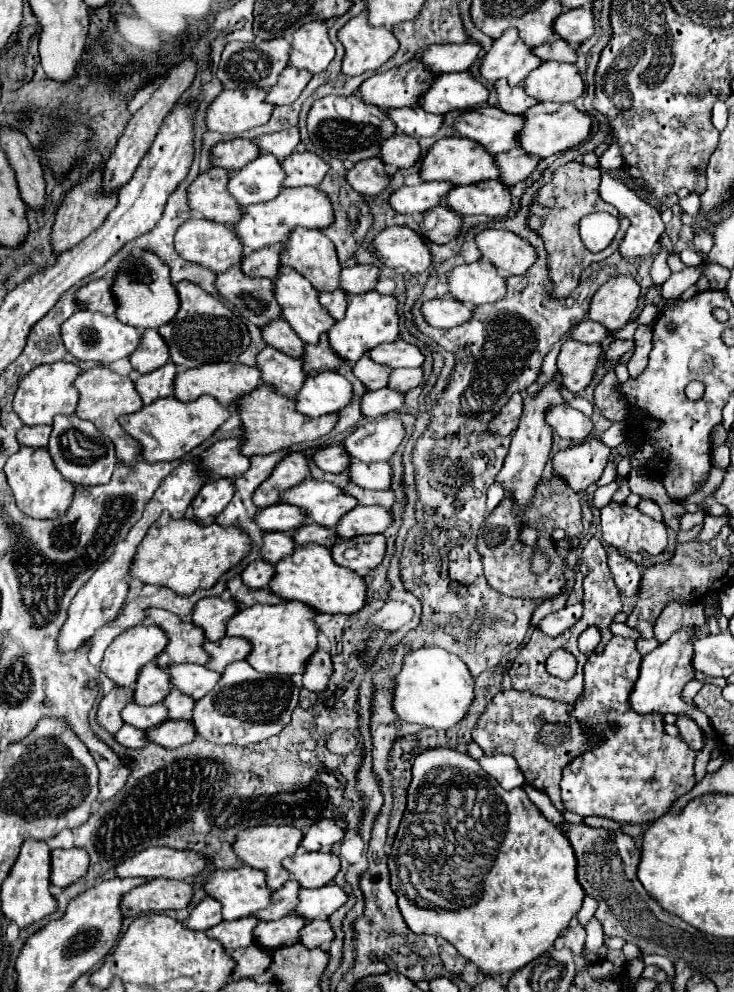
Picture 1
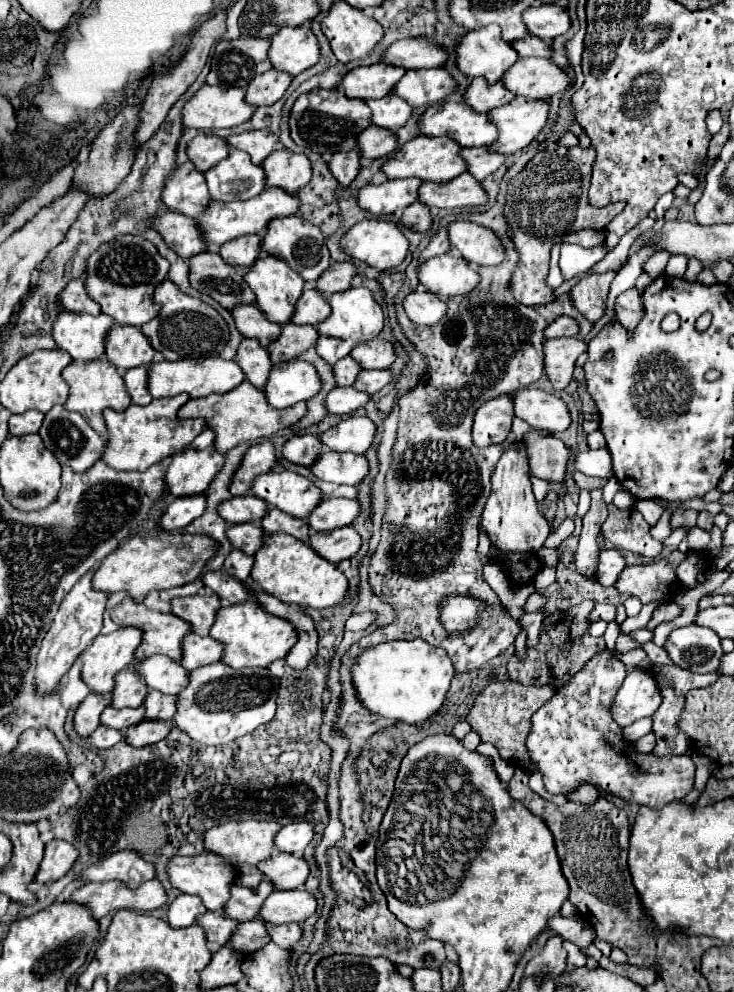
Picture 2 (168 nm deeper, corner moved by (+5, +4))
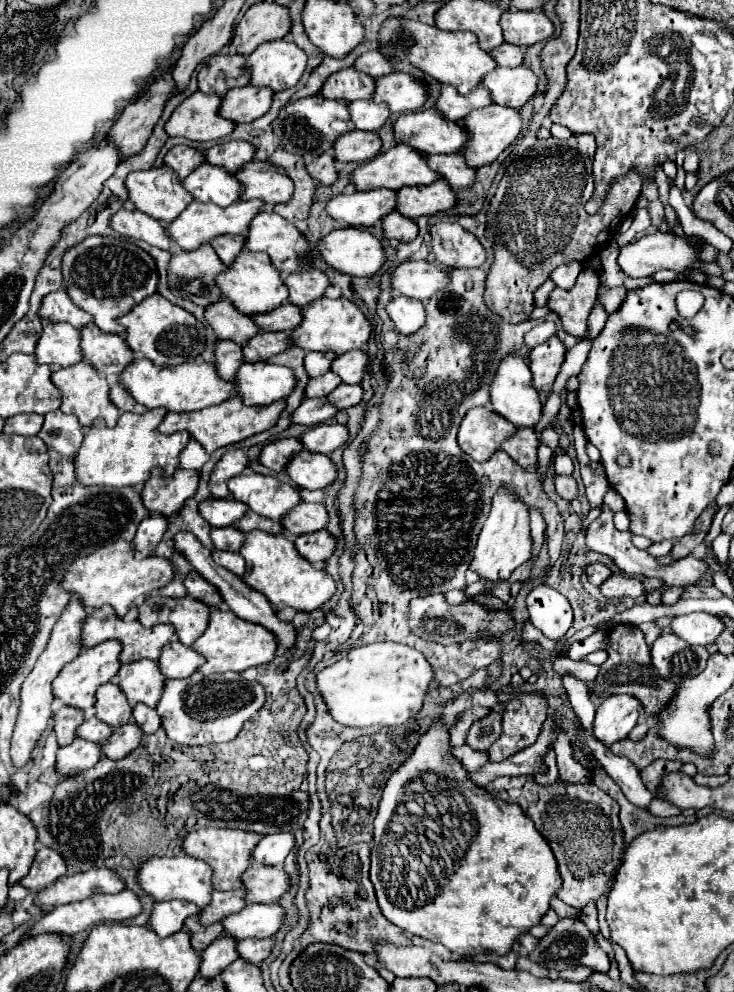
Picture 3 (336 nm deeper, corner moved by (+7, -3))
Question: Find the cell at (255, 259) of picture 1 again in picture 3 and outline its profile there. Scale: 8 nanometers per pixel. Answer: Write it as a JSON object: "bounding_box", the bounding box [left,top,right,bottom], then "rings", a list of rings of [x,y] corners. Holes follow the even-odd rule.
{"bounding_box":[210,236,244,266],"rings":[[[216,236],[216,240],[210,240],[210,246],[218,254],[218,258],[228,266],[244,248],[244,236]]]}

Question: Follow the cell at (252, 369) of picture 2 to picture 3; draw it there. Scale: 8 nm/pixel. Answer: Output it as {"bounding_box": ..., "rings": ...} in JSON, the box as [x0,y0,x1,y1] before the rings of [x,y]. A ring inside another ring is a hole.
{"bounding_box":[214,340,244,380],"rings":[[[218,340],[216,342],[216,348],[214,348],[214,354],[216,354],[216,372],[222,380],[232,380],[236,370],[240,368],[240,364],[244,362],[242,360],[242,348],[238,344],[232,344],[232,340]]]}

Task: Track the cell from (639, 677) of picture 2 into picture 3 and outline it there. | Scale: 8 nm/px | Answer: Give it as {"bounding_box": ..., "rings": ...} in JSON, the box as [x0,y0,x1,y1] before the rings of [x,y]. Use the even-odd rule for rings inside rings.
{"bounding_box":[594,694,640,746],"rings":[[[614,694],[604,698],[604,702],[596,708],[594,736],[604,746],[612,746],[614,742],[624,740],[636,726],[640,708],[640,702],[628,694]]]}

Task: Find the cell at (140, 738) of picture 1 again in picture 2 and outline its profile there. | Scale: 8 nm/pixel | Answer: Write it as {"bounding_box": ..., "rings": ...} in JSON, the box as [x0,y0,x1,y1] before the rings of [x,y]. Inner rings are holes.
{"bounding_box":[90,725,124,749],"rings":[[[100,725],[92,735],[90,735],[90,745],[96,749],[108,749],[116,745],[118,741],[124,739],[124,733],[118,729],[106,729],[106,725]]]}

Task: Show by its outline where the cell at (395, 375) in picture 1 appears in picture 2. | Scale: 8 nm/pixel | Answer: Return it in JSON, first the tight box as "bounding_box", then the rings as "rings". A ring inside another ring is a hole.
{"bounding_box":[354,369,396,393],"rings":[[[376,369],[376,371],[360,373],[360,377],[354,383],[354,387],[360,389],[360,391],[366,391],[366,393],[378,393],[382,387],[386,387],[386,385],[390,385],[394,381],[396,379],[392,377],[390,369]]]}

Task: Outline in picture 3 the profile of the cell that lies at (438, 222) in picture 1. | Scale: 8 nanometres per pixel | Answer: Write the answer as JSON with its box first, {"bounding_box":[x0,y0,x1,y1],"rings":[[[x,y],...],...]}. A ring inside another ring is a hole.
{"bounding_box":[382,210,418,242],"rings":[[[396,210],[384,216],[382,220],[382,234],[388,240],[398,240],[398,242],[412,242],[418,236],[418,226],[414,220],[404,218]]]}

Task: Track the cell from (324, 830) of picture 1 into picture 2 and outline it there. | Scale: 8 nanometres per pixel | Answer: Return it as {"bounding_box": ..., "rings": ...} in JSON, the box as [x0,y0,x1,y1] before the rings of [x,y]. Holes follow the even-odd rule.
{"bounding_box":[276,821,314,855],"rings":[[[302,821],[302,823],[292,823],[286,825],[278,831],[276,835],[276,847],[278,851],[292,853],[292,855],[302,855],[306,845],[314,839],[314,825]]]}

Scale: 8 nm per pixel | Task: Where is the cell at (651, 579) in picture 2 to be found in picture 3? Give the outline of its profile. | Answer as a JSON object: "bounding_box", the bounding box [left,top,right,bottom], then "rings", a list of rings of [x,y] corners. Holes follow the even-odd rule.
{"bounding_box":[602,574,644,596],"rings":[[[612,574],[602,586],[602,596],[640,596],[644,592],[644,584],[638,578],[624,576],[624,574]]]}

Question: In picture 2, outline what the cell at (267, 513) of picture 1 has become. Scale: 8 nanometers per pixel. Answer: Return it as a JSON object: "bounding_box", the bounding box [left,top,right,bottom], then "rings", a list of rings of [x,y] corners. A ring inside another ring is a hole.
{"bounding_box":[218,495,268,525],"rings":[[[246,495],[246,497],[232,497],[232,501],[224,501],[218,507],[218,513],[232,525],[260,523],[262,517],[268,513],[268,507],[266,501]]]}

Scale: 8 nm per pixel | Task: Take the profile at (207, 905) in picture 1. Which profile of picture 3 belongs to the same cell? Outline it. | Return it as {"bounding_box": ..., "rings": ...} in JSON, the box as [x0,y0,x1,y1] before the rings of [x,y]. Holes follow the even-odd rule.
{"bounding_box":[148,900,200,936],"rings":[[[170,900],[170,902],[156,902],[150,914],[148,926],[160,936],[172,936],[184,926],[184,920],[192,914],[198,914],[200,908],[186,900]]]}

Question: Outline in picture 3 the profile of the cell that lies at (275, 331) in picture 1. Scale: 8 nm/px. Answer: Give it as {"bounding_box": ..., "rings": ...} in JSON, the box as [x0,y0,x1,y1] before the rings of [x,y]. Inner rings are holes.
{"bounding_box":[204,298,258,346],"rings":[[[226,298],[218,300],[216,304],[210,304],[204,310],[204,318],[218,338],[228,338],[240,346],[244,346],[258,332],[250,316],[240,314]]]}

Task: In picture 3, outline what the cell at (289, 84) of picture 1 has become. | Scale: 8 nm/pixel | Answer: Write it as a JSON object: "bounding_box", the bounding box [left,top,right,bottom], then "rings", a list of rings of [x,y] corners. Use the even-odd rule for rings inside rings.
{"bounding_box":[220,86,274,124],"rings":[[[242,86],[230,90],[220,104],[220,116],[242,124],[264,116],[272,104],[274,92],[258,86]]]}

